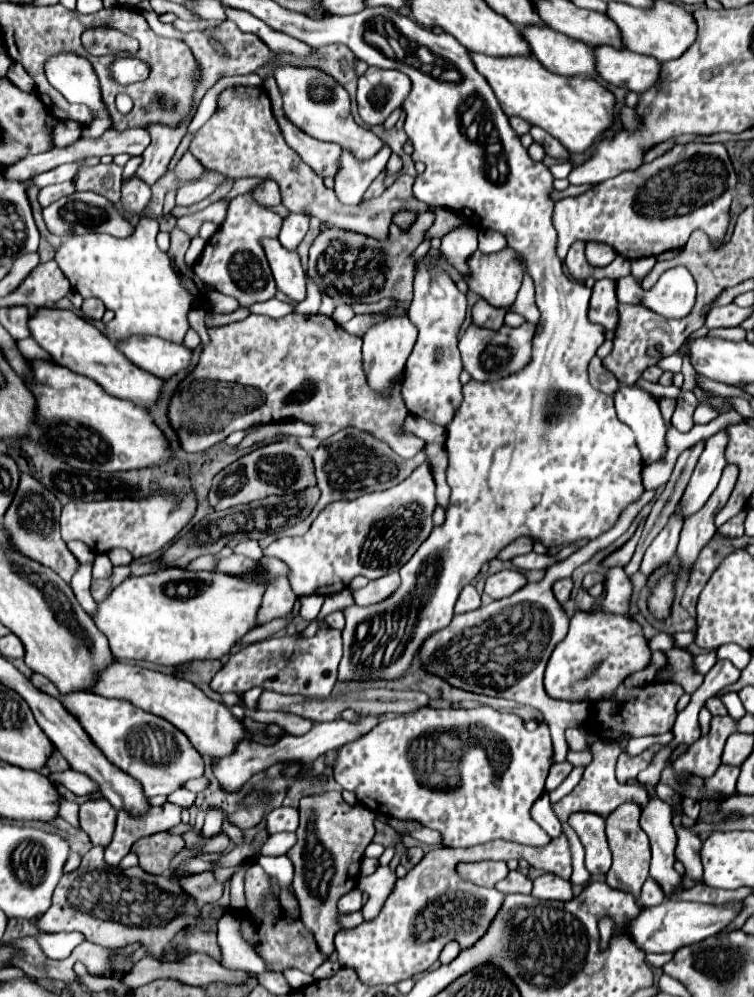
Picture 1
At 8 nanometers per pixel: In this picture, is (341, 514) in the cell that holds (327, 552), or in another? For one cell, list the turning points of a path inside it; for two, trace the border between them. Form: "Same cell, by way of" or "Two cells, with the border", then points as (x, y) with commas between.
Same cell, by way of (349, 535)

